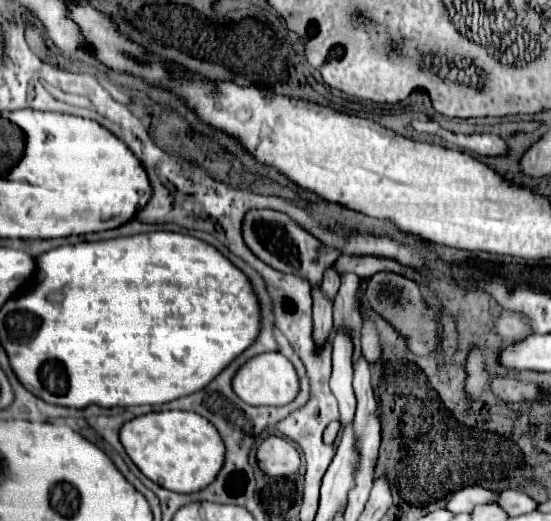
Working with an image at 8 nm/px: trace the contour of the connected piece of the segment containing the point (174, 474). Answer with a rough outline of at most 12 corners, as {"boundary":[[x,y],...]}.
{"boundary":[[196,412],[126,422],[120,442],[144,476],[204,490],[226,454]]}

